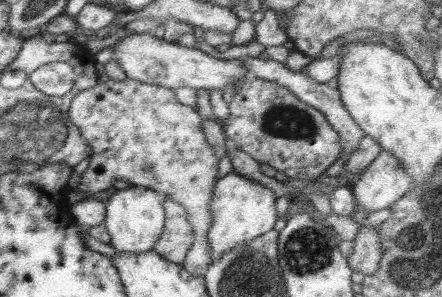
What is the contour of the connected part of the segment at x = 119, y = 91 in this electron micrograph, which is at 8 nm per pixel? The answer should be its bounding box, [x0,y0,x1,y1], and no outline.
[69,77,219,276]

